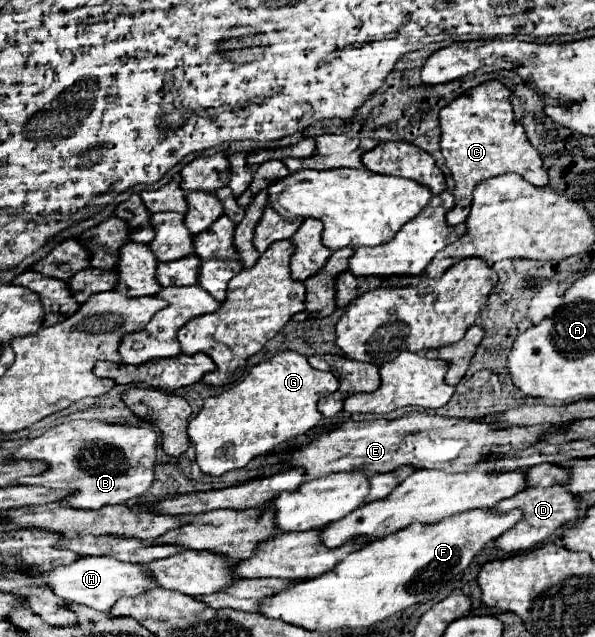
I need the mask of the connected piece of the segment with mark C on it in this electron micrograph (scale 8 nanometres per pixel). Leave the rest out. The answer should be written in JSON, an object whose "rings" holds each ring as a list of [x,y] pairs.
{"rings":[[[499,80],[483,82],[463,96],[455,98],[439,114],[441,122],[441,152],[455,180],[455,208],[447,214],[451,226],[463,224],[469,216],[473,188],[487,178],[515,172],[535,186],[547,186],[549,176],[543,168],[541,154],[531,146],[525,128],[515,120],[511,106],[511,90]]]}

